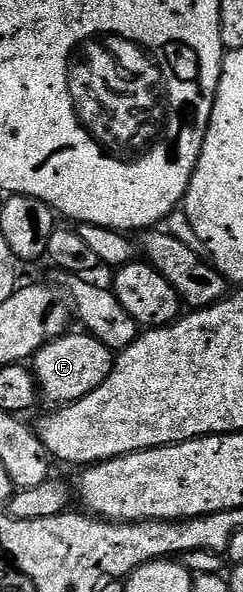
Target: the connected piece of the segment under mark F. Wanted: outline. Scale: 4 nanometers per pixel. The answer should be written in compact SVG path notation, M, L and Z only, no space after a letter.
M67 332L47 346L41 346L32 359L32 369L43 399L54 404L69 404L88 396L114 371L115 355L89 332Z

